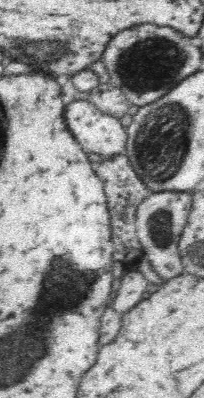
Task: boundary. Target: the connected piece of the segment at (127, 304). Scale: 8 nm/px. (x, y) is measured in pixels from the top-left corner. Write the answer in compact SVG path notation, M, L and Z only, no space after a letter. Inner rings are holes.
M138 269L124 272L116 284L117 296L112 301L112 308L118 312L128 312L130 308L134 308L146 292L146 284L146 278Z

